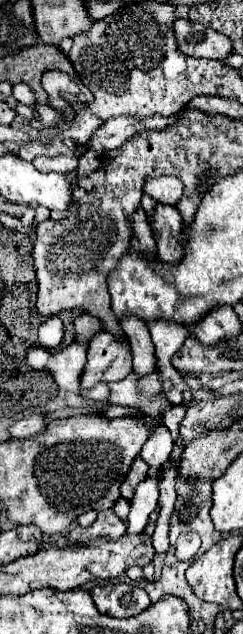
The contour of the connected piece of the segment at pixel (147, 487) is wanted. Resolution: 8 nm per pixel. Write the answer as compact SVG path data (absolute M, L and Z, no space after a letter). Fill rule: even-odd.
M147 476L137 484L135 496L131 498L131 512L127 522L127 534L139 534L145 530L151 512L157 508L159 498L159 476Z

